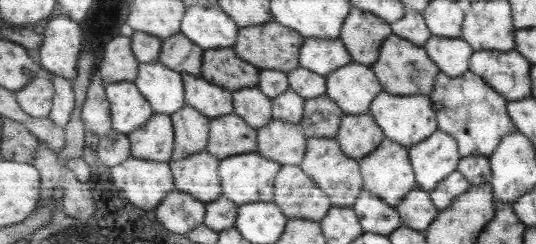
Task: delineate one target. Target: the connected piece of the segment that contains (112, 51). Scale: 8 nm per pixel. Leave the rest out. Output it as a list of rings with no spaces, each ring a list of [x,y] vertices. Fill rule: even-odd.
[[[117,36],[109,41],[103,51],[104,61],[98,71],[99,79],[105,84],[133,82],[140,75],[140,61],[132,53],[132,38]]]

